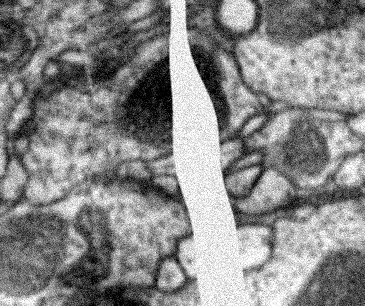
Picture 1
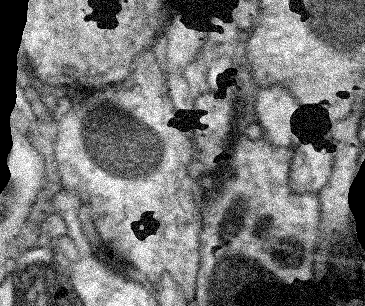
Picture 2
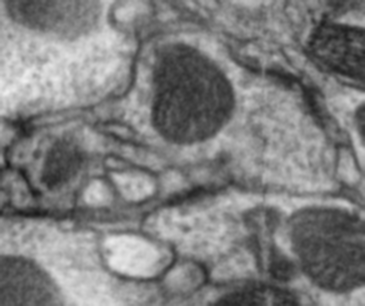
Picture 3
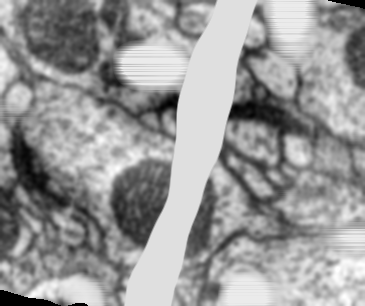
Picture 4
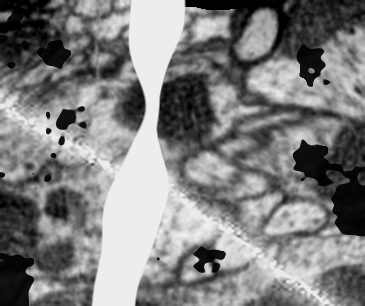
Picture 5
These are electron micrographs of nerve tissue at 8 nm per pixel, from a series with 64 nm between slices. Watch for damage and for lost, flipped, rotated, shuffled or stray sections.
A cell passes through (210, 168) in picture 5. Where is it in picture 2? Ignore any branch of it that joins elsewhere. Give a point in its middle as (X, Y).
(180, 91)

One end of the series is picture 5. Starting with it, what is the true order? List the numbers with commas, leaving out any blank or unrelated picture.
5, 1, 3, 4, 2

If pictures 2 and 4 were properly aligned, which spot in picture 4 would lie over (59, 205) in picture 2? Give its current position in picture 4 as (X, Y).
(69, 240)

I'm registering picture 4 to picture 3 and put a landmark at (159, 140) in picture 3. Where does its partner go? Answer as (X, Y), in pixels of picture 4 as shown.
(216, 181)

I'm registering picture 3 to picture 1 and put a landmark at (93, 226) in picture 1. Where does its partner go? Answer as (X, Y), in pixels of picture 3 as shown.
(265, 225)

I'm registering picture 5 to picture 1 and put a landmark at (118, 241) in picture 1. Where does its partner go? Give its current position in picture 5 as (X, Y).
(91, 228)

